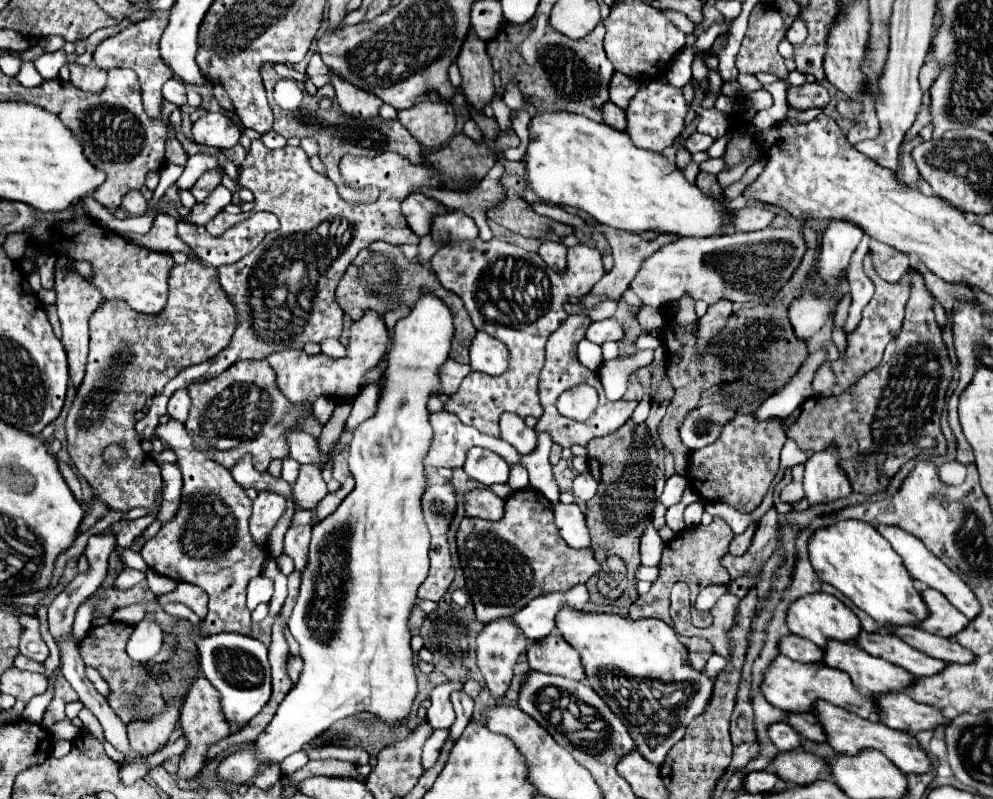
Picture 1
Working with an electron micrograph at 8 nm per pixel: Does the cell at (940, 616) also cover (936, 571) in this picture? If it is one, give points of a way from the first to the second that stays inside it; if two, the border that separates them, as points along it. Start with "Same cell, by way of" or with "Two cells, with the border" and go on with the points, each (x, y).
Two cells, with the border (929, 588), (936, 589), (937, 591), (943, 593), (943, 595), (945, 595), (945, 597), (947, 597), (947, 599), (959, 611), (962, 611), (970, 620)

